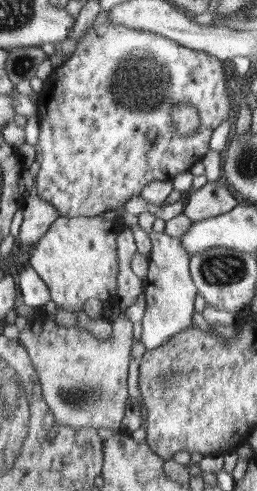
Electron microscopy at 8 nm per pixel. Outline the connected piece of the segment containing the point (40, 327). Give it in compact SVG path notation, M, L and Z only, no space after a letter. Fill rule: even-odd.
M33 307L33 309L34 314L29 319L27 319L25 328L20 332L19 342L21 342L25 350L29 352L32 361L36 364L36 369L39 371L41 377L41 386L44 386L45 400L47 400L52 413L56 415L57 419L60 419L60 423L62 425L75 427L75 429L110 428L111 430L119 430L122 424L122 420L125 418L125 408L127 408L127 376L129 373L129 356L132 348L132 339L134 338L133 322L131 322L131 320L127 320L127 316L125 316L124 311L121 312L121 314L117 316L117 318L112 322L113 331L111 331L110 338L108 340L99 340L87 329L79 328L77 325L65 326L65 324L59 324L59 322L55 320L54 316L44 316L39 308Z

